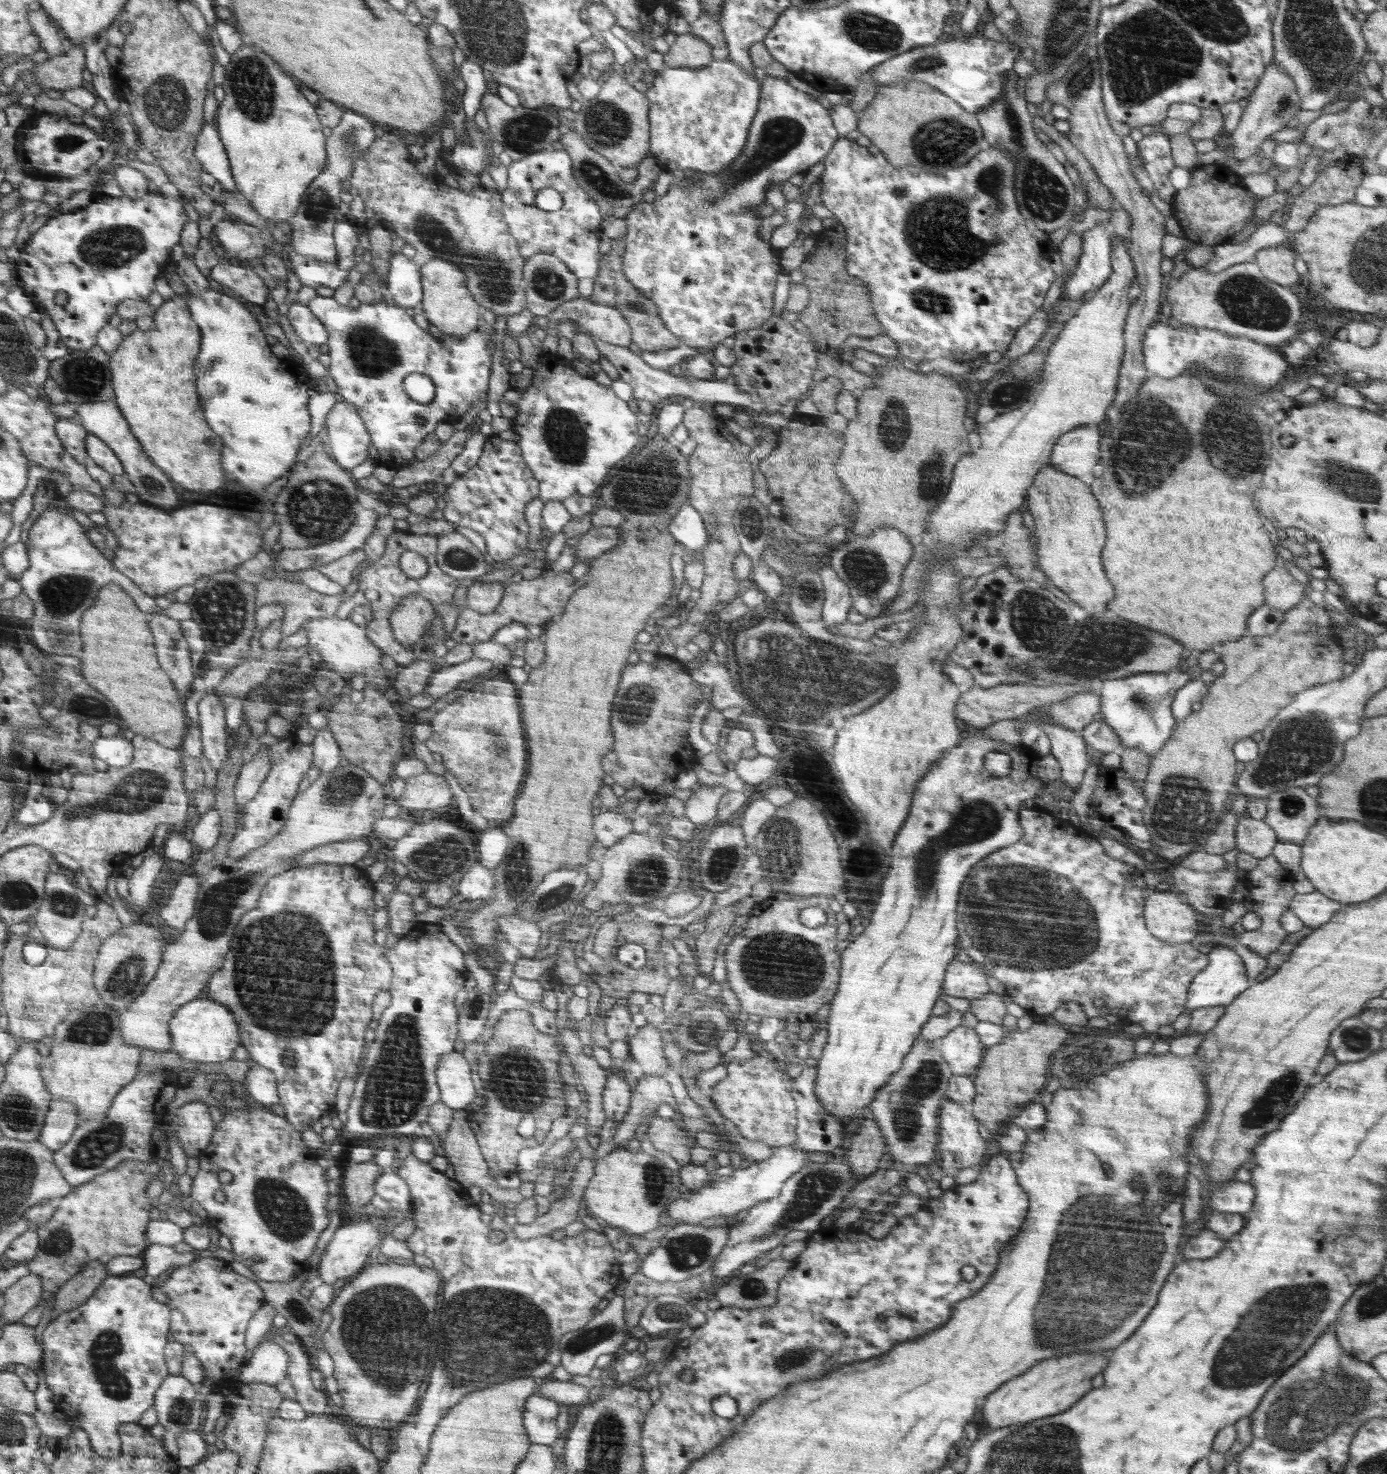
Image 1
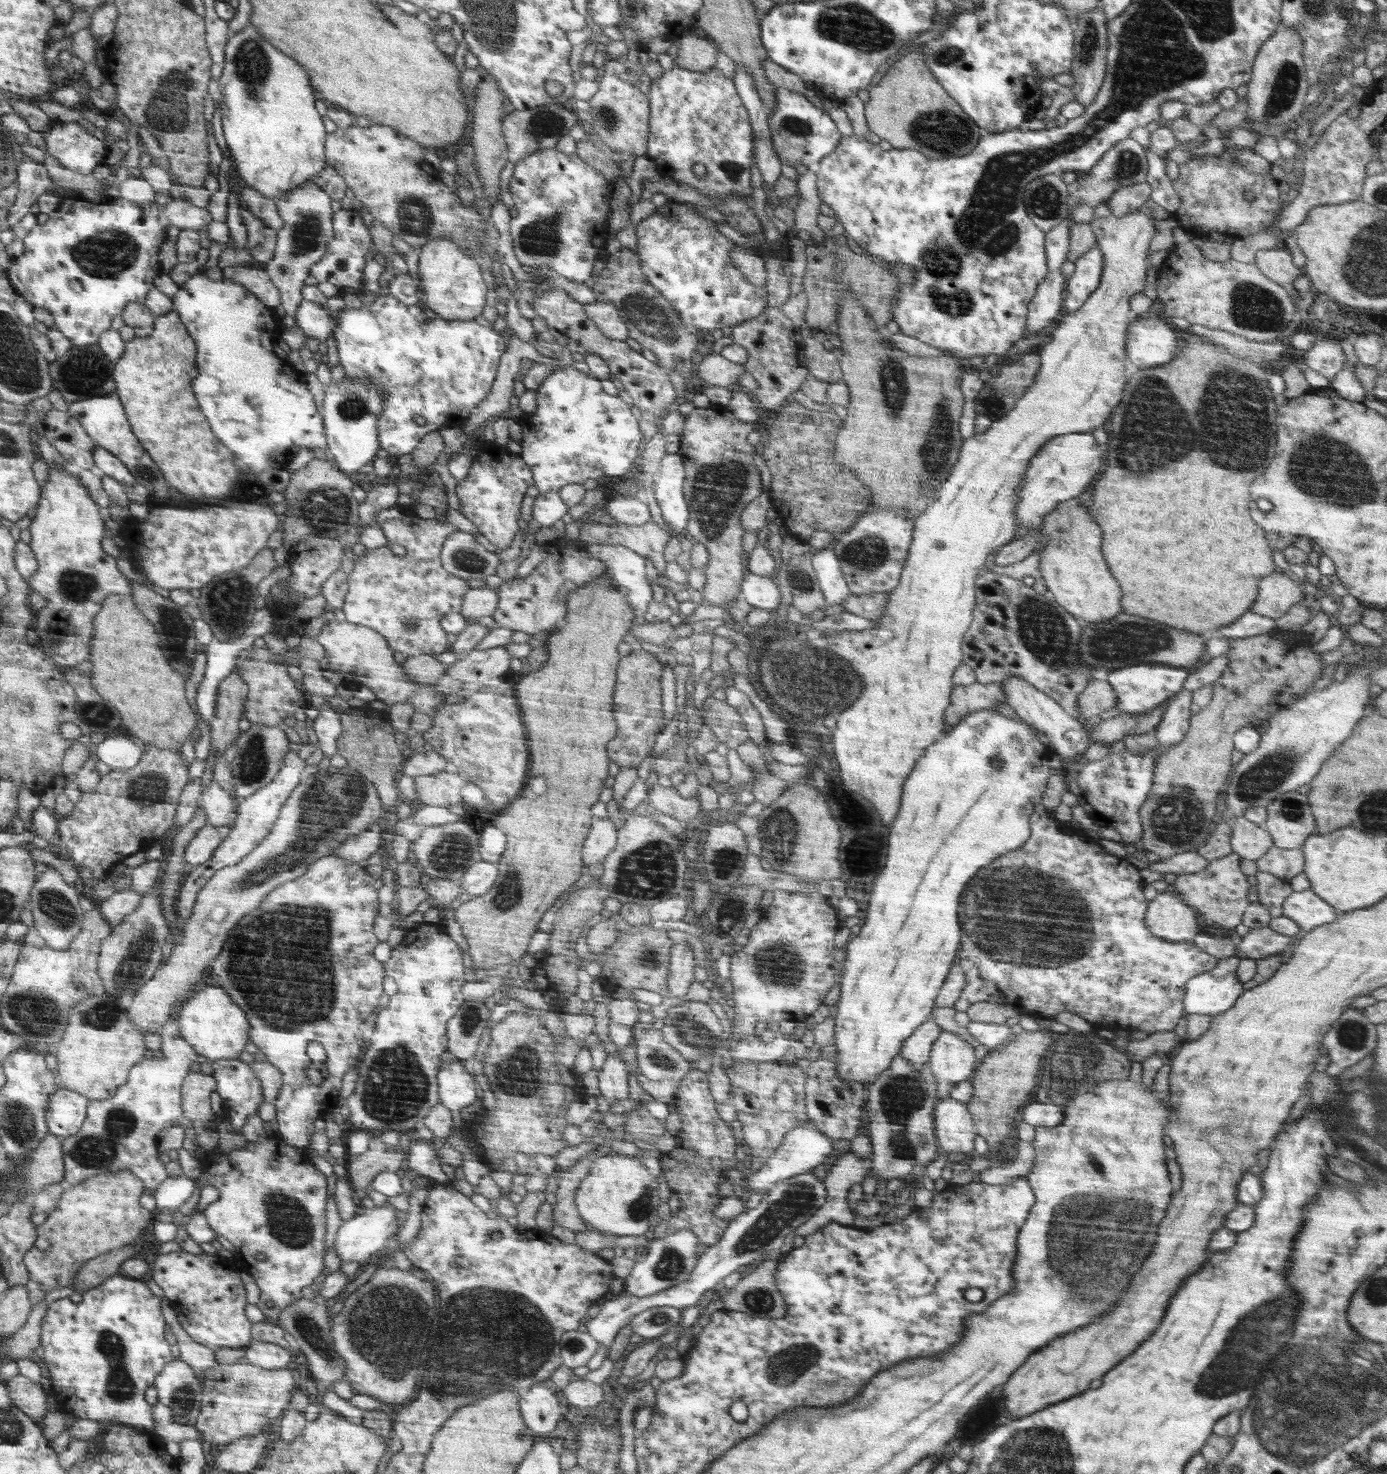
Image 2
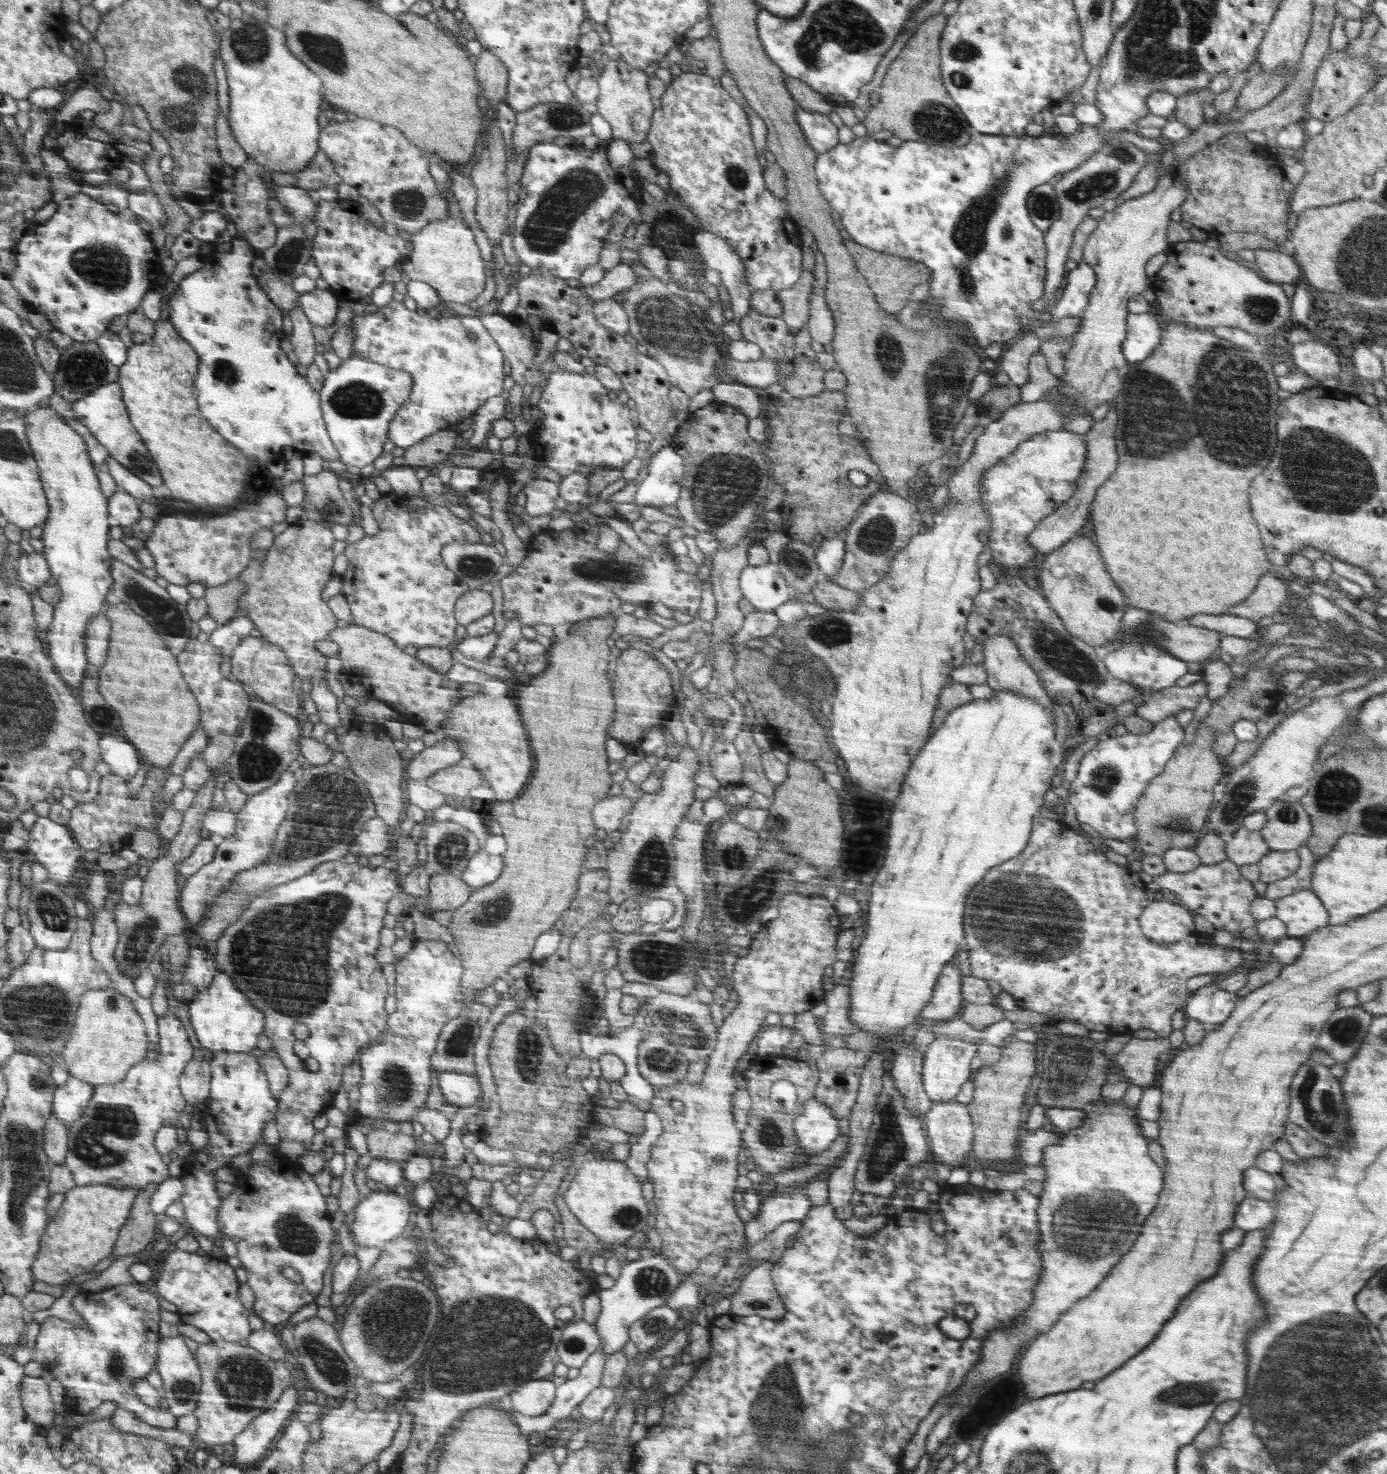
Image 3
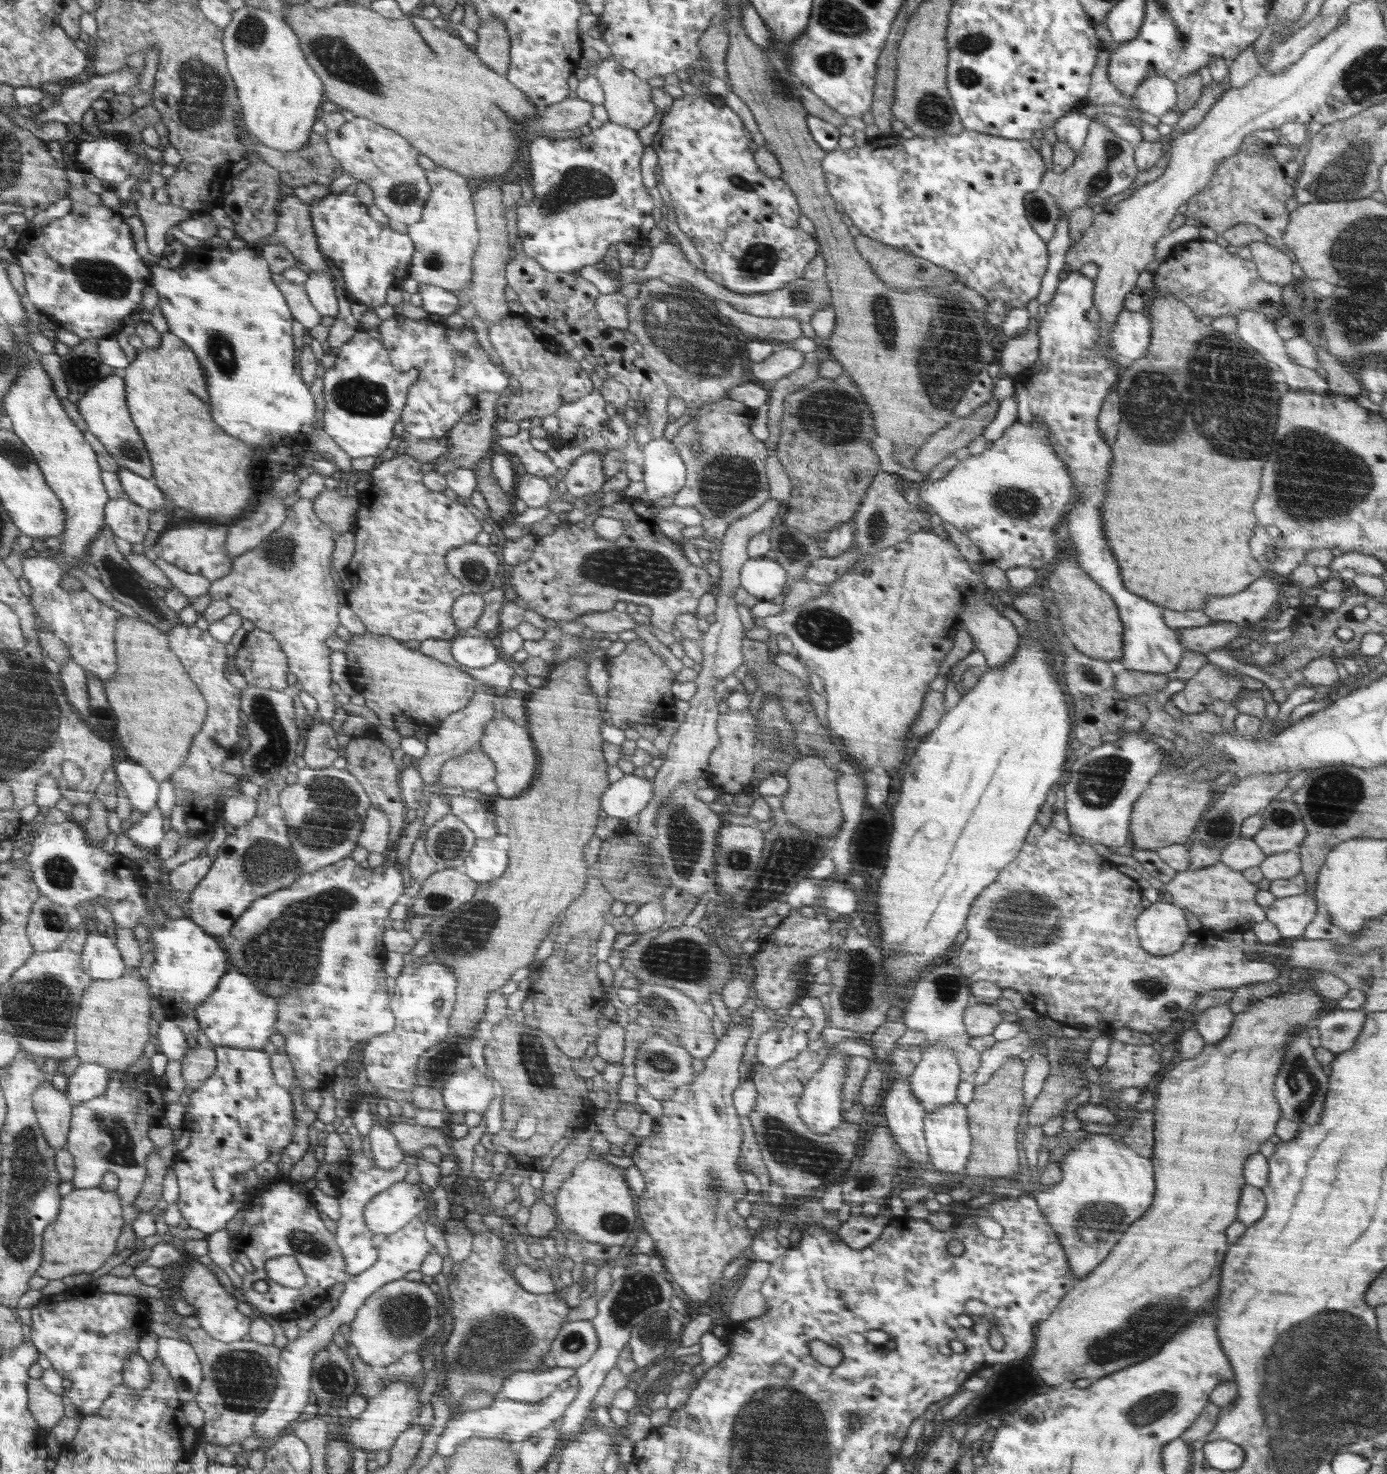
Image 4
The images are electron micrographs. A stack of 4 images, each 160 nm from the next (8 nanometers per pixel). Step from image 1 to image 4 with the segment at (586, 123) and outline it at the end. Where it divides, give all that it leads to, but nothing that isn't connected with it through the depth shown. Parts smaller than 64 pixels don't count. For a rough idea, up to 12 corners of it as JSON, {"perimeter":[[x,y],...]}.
{"perimeter":[[610,57],[595,65],[608,120],[640,130],[650,86]]}

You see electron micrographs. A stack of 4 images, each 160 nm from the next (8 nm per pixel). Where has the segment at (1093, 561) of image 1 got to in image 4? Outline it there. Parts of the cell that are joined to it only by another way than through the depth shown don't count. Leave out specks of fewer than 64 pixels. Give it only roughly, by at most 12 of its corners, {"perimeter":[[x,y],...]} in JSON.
{"perimeter":[[1076,562],[1048,576],[1058,622],[1078,652],[1122,660],[1119,608]]}

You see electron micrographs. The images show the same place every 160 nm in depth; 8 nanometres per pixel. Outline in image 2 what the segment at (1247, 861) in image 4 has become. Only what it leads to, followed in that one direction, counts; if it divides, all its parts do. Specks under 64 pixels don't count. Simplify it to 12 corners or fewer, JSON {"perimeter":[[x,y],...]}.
{"perimeter":[[1243,814],[1233,820],[1231,847],[1240,859],[1258,860],[1275,844]]}

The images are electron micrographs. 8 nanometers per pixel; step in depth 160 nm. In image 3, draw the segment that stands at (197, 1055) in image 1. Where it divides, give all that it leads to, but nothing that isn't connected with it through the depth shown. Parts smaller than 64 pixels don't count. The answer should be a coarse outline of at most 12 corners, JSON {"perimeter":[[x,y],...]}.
{"perimeter":[[218,975],[184,1012],[208,1055],[248,1052],[264,1014]]}

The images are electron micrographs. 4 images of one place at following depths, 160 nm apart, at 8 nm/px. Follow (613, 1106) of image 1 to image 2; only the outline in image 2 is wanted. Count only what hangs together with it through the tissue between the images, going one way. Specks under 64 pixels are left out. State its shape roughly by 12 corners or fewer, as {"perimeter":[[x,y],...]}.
{"perimeter":[[606,1057],[598,1087],[609,1103],[628,1104],[629,1072]]}

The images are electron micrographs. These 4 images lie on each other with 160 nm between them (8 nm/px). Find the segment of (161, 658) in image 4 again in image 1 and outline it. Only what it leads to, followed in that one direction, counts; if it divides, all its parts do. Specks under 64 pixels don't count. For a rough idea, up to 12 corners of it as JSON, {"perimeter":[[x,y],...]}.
{"perimeter":[[108,584],[84,674],[134,733],[179,749],[185,699],[148,618]]}

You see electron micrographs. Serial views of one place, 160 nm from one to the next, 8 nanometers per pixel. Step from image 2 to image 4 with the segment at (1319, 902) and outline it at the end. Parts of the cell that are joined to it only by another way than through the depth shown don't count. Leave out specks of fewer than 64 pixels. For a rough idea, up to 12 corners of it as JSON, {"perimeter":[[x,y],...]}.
{"perimeter":[[1304,893],[1277,898],[1265,911],[1282,940],[1302,936],[1317,900]]}

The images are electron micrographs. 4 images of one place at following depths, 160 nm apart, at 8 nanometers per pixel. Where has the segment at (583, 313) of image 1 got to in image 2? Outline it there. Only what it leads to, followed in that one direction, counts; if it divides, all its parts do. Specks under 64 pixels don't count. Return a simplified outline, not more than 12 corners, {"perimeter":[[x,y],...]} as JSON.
{"perimeter":[[585,304],[588,319],[602,334],[621,341],[628,325],[616,305]]}

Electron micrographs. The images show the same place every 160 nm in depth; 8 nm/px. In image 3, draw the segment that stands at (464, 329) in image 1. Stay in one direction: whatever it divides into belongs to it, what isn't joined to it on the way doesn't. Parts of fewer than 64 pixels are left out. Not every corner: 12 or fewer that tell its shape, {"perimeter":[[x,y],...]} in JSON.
{"perimeter":[[461,219],[410,235],[399,267],[468,305],[484,290],[484,260]]}

